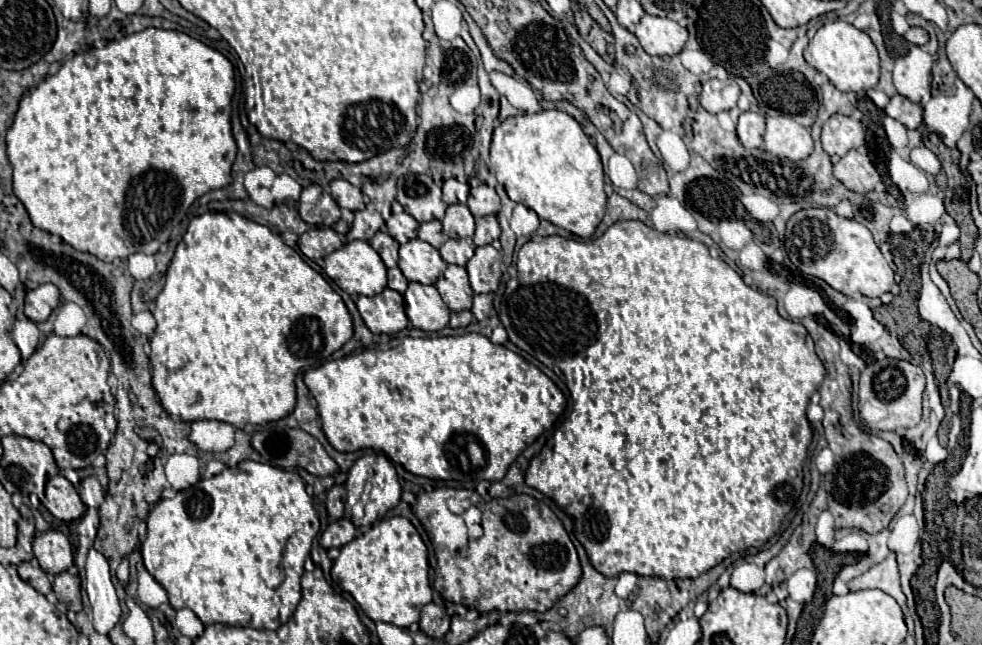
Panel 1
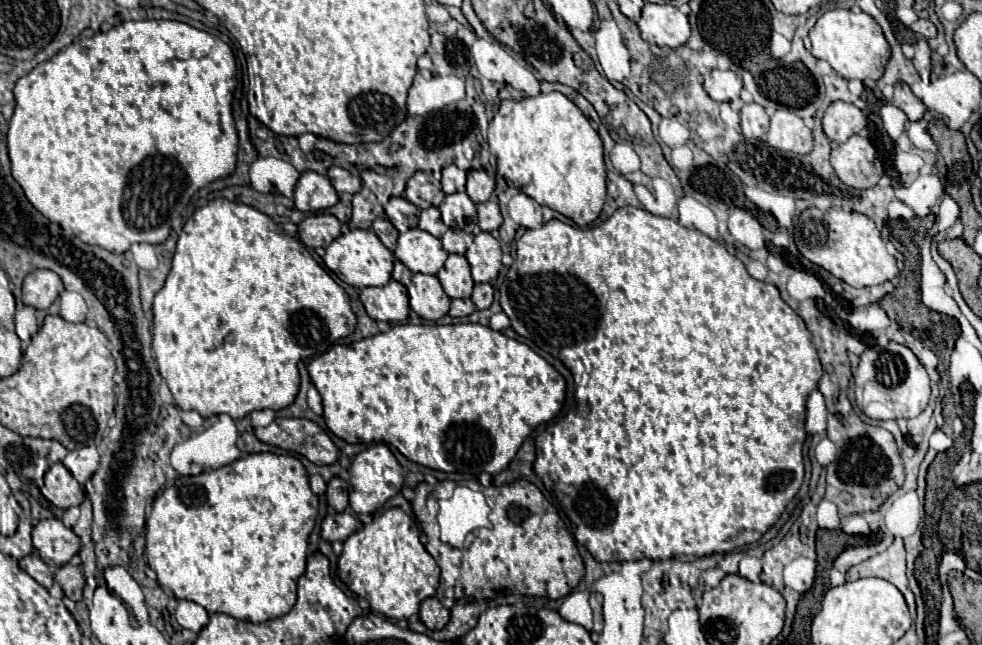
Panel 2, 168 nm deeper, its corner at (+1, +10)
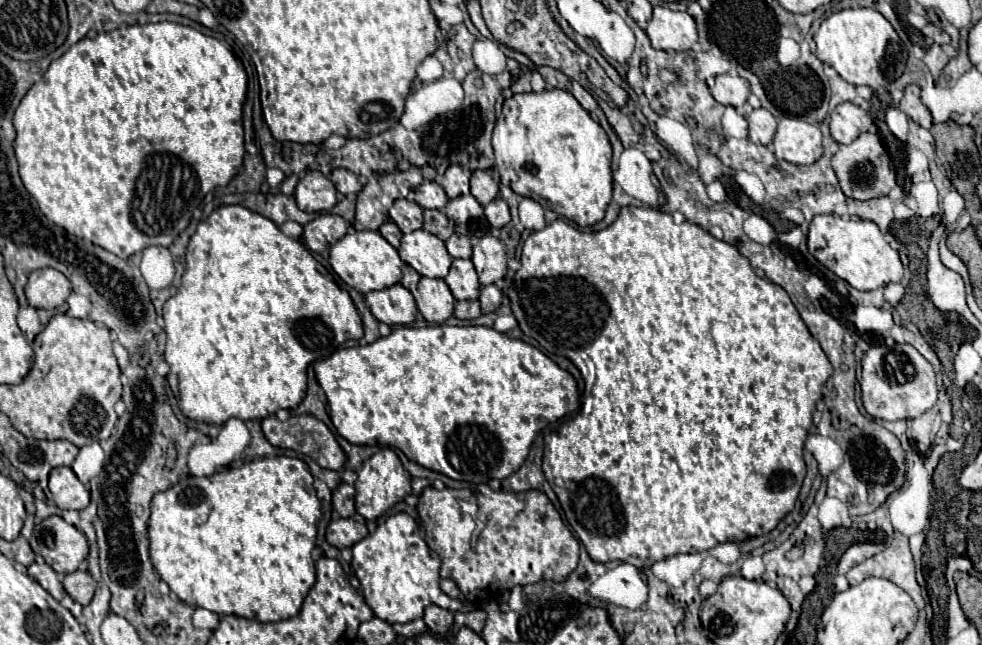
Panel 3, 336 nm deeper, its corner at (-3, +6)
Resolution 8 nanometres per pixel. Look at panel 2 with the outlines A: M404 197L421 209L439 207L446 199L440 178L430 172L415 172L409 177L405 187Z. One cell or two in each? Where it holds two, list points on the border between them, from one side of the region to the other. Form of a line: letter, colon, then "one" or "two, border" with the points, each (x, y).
A: one

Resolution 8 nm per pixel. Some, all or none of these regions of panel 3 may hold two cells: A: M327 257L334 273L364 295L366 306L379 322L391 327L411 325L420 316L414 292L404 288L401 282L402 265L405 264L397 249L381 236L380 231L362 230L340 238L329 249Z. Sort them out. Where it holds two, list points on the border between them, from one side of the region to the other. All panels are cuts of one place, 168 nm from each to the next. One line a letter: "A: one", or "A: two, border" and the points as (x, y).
A: two, border (398, 283), (384, 289), (368, 291), (364, 295)

